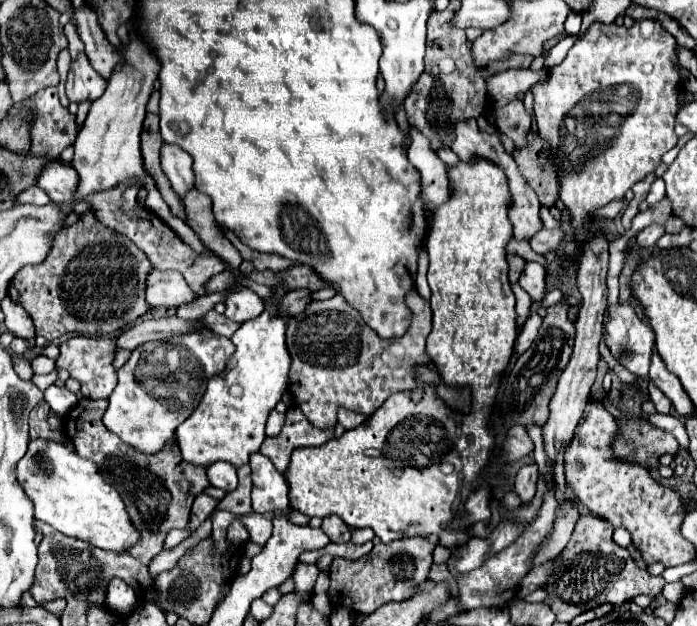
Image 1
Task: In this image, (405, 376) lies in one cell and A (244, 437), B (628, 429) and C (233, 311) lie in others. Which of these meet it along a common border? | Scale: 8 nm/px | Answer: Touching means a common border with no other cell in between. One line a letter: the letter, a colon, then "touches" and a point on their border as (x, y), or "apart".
A: touches (288, 353)
B: apart
C: apart

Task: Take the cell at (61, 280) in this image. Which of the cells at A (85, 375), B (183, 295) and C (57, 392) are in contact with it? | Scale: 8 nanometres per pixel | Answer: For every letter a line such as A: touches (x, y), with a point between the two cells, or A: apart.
A: touches (96, 337)
B: touches (145, 289)
C: apart

